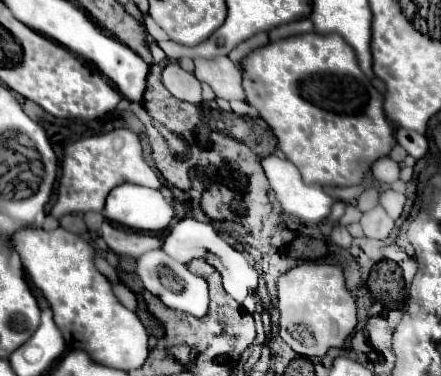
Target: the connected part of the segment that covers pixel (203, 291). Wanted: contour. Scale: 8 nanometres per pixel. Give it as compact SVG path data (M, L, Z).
M147 251L137 259L137 275L143 281L143 287L161 299L163 305L185 311L193 317L203 317L207 313L209 295L207 295L207 281L195 273L191 273L183 263L169 257L165 251Z

